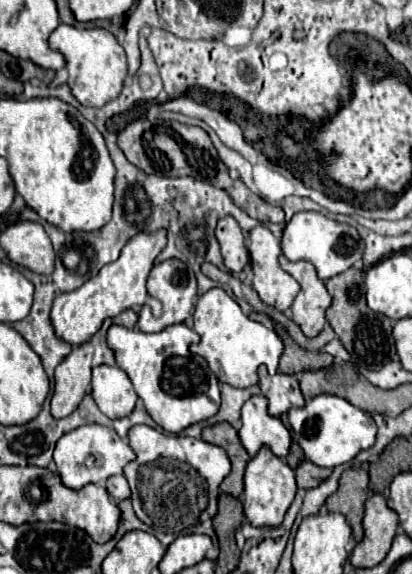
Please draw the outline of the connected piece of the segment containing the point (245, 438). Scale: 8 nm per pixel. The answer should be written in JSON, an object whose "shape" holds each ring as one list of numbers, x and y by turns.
{"shape":[[264,395,250,397,244,403,238,435,250,457,264,445,268,445,276,457,286,457,290,451,290,431,278,417,268,415,268,399]]}

